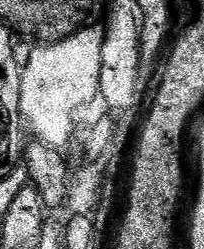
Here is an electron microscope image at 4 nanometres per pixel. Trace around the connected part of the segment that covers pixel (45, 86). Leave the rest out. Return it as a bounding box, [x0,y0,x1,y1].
[20,26,105,149]

